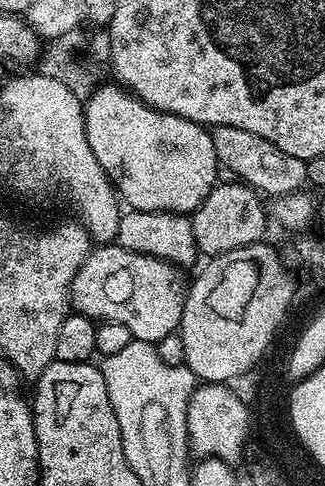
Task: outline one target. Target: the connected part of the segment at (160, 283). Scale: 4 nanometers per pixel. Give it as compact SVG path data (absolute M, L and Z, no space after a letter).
M98 245L91 250L90 254L80 265L80 269L74 278L74 286L72 288L72 307L77 314L86 315L89 319L101 321L103 323L119 323L128 329L131 339L139 339L145 343L152 343L155 345L161 344L161 339L166 339L170 334L177 332L182 325L182 310L184 309L184 301L186 300L186 291L184 290L184 283L182 287L183 272L174 264L157 259L151 255L141 255L135 251L129 251L127 247L120 247L117 245Z

